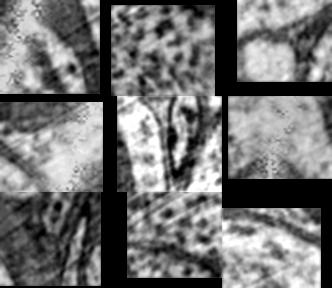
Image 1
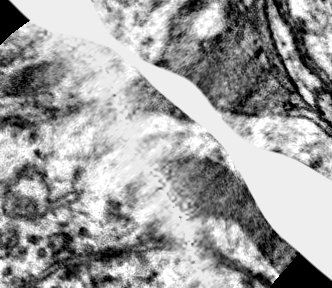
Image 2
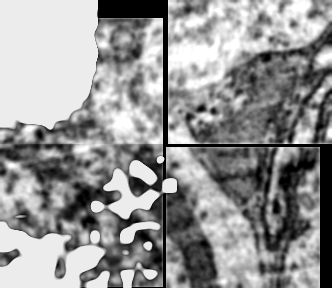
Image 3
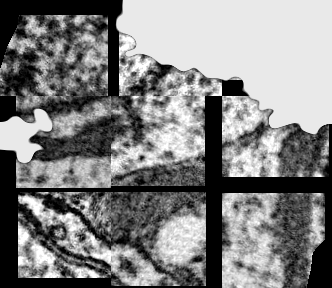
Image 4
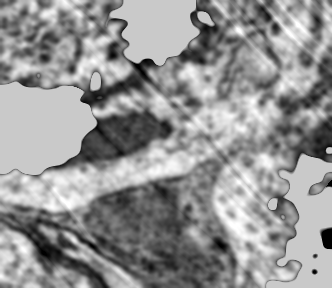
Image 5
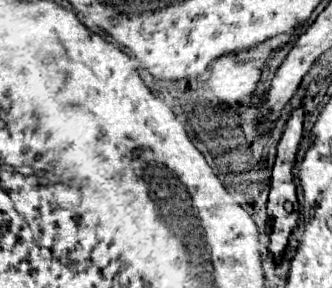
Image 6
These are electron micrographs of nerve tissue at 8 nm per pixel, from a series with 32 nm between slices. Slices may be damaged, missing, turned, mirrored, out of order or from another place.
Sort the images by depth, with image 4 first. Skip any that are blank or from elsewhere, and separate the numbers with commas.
4, 1, 6, 2, 5, 3

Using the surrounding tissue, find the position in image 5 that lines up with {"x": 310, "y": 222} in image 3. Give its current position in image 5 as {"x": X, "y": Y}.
{"x": 49, "y": 271}

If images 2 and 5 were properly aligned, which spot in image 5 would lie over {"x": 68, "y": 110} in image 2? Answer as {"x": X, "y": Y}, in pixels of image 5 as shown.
{"x": 269, "y": 140}

